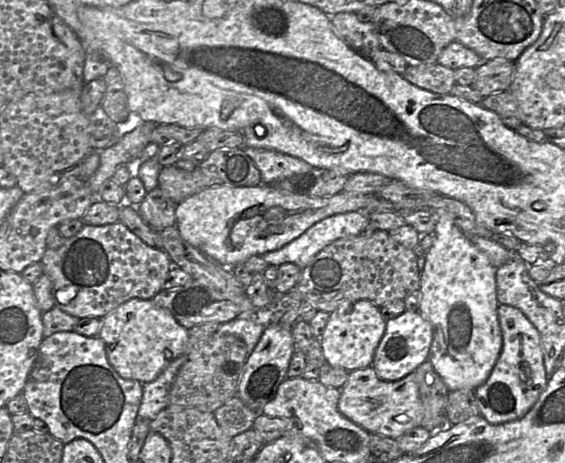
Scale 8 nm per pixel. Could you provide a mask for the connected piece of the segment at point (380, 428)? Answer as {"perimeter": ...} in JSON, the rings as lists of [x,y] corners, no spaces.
{"perimeter":[[[372,366],[349,371],[348,379],[340,389],[338,410],[347,419],[369,433],[396,439],[408,430],[422,426],[424,408],[419,395],[415,371],[397,381],[381,380]]]}

